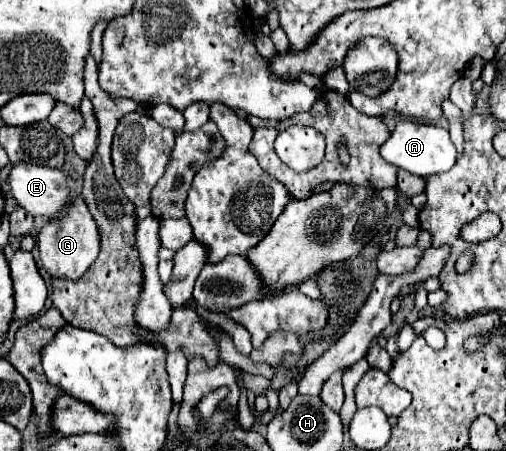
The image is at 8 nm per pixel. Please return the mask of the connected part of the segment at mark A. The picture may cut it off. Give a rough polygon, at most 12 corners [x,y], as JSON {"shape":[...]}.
{"shape":[[403,120],[381,156],[429,178],[457,160],[449,132]]}

